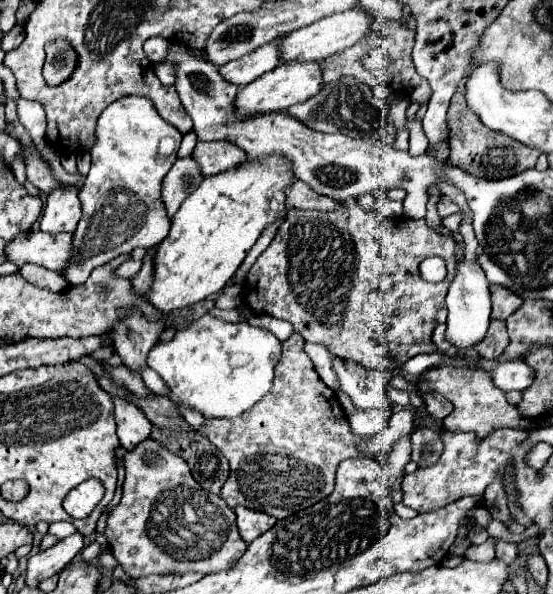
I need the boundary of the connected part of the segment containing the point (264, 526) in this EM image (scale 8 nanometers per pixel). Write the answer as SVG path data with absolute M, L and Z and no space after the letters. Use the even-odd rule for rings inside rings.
M236 506L234 508L236 516L238 516L238 530L240 536L250 544L254 538L262 536L266 530L270 530L276 524L274 516L266 516L264 512L256 512L256 510L248 510L244 506Z

